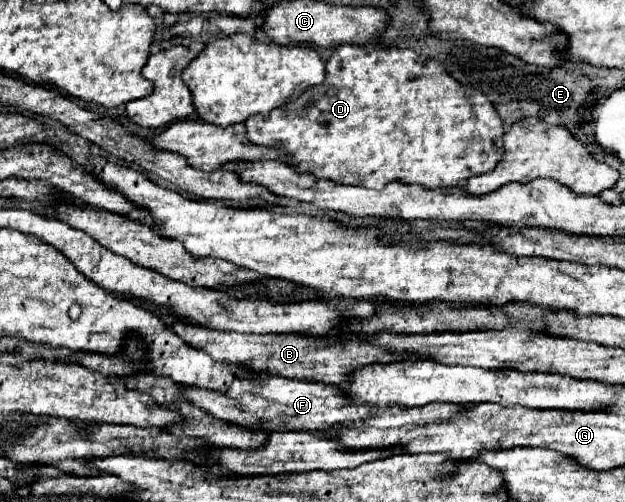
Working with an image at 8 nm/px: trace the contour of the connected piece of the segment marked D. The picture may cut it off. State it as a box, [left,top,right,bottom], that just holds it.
[245,44,503,190]

